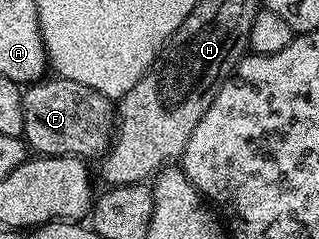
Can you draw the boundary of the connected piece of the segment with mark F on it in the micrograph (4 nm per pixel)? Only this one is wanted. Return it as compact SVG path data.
M43 77L37 83L31 83L22 92L22 108L24 109L24 129L21 138L31 152L43 155L73 155L90 161L90 158L101 157L110 147L114 134L116 118L115 104L107 95L102 95L88 85L80 85L75 79L61 77Z

